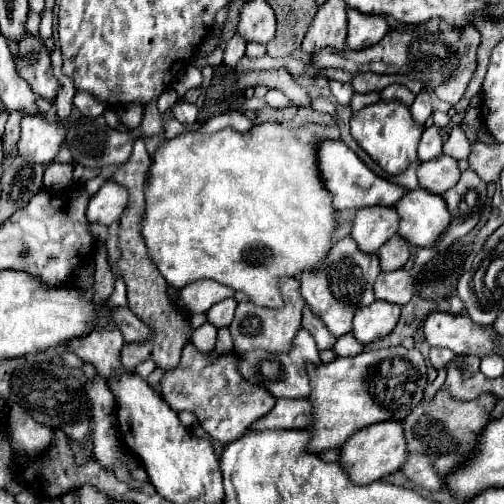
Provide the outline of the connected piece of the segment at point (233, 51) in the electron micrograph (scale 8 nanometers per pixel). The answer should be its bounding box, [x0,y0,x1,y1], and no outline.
[224,35,246,67]

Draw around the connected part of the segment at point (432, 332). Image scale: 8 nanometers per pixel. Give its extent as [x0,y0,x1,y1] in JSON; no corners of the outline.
[424,313,500,357]

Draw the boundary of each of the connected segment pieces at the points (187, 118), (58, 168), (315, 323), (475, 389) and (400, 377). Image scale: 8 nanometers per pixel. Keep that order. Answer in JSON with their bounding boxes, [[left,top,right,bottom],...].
[[172,103,198,125],[44,163,74,191],[302,307,336,351],[446,361,488,399],[308,345,426,453]]

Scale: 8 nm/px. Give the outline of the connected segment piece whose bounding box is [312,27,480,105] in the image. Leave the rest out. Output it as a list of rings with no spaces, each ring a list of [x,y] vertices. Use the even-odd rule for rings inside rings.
[[[476,27],[450,29],[450,31],[440,31],[440,33],[388,31],[386,37],[370,49],[362,49],[362,51],[322,49],[322,53],[312,55],[312,63],[326,69],[342,69],[352,75],[368,73],[368,71],[370,73],[402,73],[410,79],[422,81],[426,87],[430,87],[438,95],[438,99],[454,105],[466,93],[466,87],[476,71],[478,45],[480,45],[480,33],[476,31]],[[410,43],[414,47],[410,47]]]

